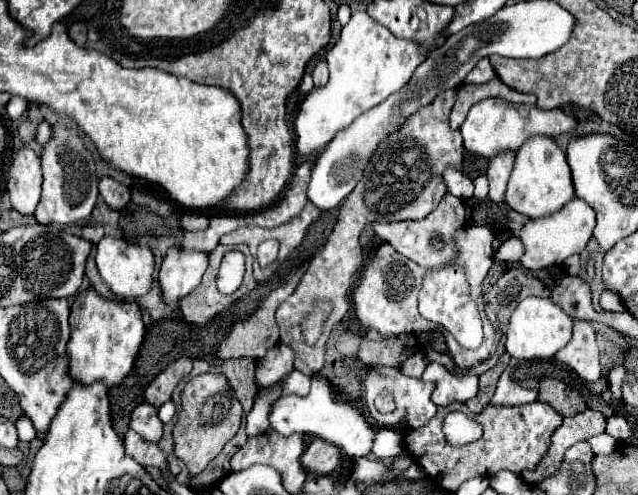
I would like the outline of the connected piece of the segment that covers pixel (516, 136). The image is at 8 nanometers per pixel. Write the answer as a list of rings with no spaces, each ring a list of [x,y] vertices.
[[[480,100],[474,104],[460,126],[460,132],[464,136],[464,148],[472,154],[478,154],[482,158],[492,158],[502,150],[516,152],[520,144],[524,144],[530,136],[542,134],[542,136],[558,136],[564,132],[574,130],[576,120],[562,110],[540,110],[538,106],[530,104],[504,104],[504,100]]]

